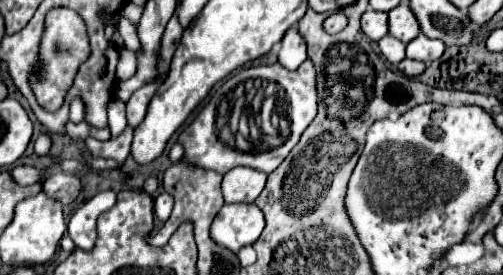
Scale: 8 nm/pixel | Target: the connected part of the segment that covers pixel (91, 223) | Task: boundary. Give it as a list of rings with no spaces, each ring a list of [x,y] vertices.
[[[102,190],[72,214],[68,224],[68,236],[74,240],[76,248],[92,250],[96,240],[96,220],[102,212],[110,210],[114,202],[116,202],[114,192]]]

